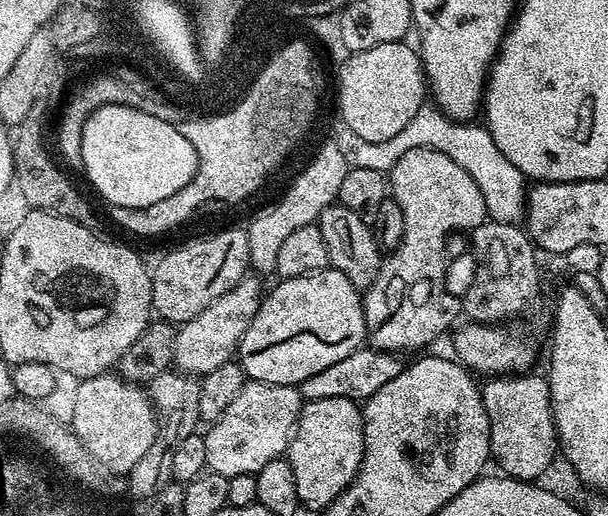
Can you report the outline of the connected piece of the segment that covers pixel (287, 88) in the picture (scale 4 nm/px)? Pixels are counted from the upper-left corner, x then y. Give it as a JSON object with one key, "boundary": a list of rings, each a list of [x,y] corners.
{"boundary":[[[293,44],[292,47],[285,48],[284,52],[281,52],[280,56],[277,56],[276,60],[273,60],[272,64],[269,64],[269,68],[265,69],[264,76],[261,76],[260,80],[257,81],[256,87],[252,88],[252,91],[249,92],[248,99],[244,101],[244,104],[241,104],[240,108],[237,108],[232,115],[223,116],[219,118],[199,118],[195,121],[183,121],[179,124],[183,138],[187,138],[187,142],[191,142],[191,146],[195,146],[197,151],[197,169],[195,174],[191,178],[191,182],[187,182],[187,186],[183,186],[183,190],[177,190],[175,194],[171,194],[170,198],[164,199],[160,202],[152,203],[151,206],[143,206],[142,208],[119,208],[116,206],[110,207],[108,209],[110,218],[121,228],[126,228],[129,232],[134,232],[137,236],[149,236],[151,238],[155,236],[161,236],[167,232],[171,232],[177,229],[179,226],[183,225],[187,220],[191,219],[201,207],[204,206],[208,200],[222,200],[225,204],[237,204],[240,200],[245,200],[248,198],[252,192],[257,192],[261,188],[261,183],[284,162],[285,159],[289,156],[289,151],[296,146],[297,143],[301,140],[301,135],[309,128],[309,123],[313,119],[319,116],[319,111],[314,107],[316,104],[317,98],[317,84],[320,82],[315,78],[315,69],[313,60],[310,57],[310,51],[308,48],[302,47],[301,44]]]}

